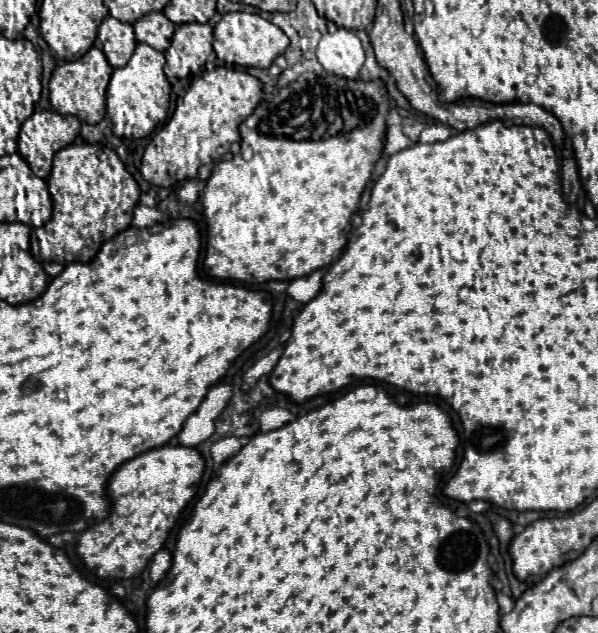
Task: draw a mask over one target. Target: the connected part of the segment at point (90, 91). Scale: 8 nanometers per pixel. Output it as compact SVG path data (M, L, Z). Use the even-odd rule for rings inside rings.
M92 47L76 61L58 65L50 79L50 103L60 115L74 115L86 123L100 123L106 113L106 87L112 75L112 67L106 61L102 49Z

